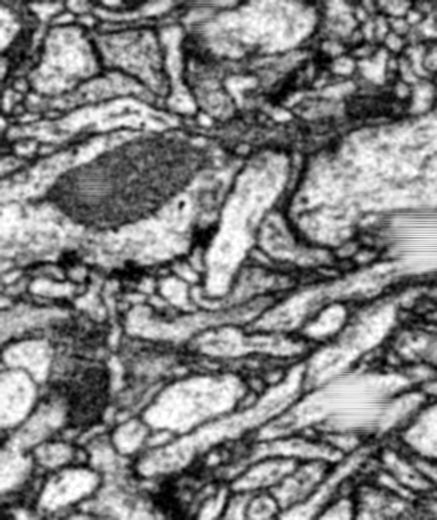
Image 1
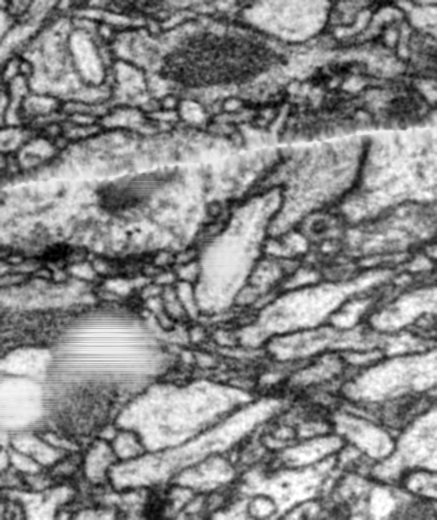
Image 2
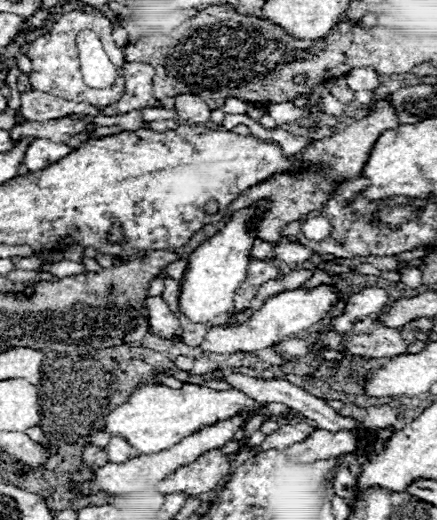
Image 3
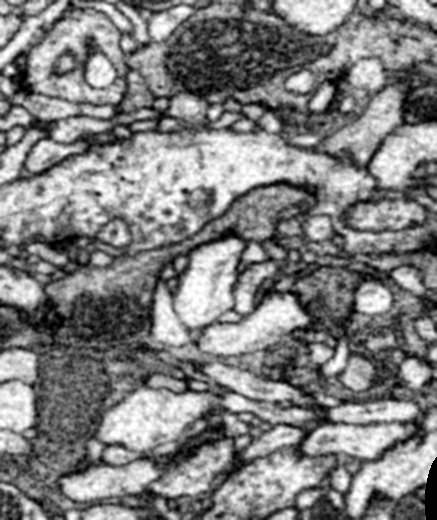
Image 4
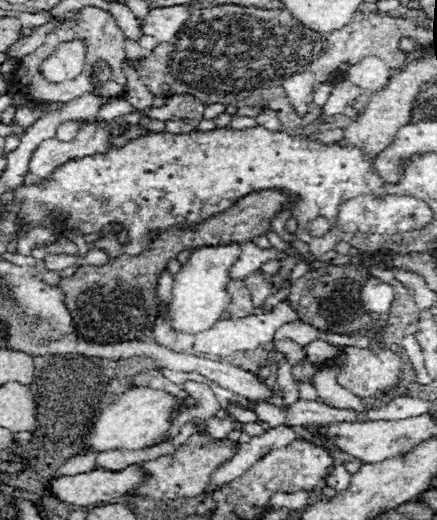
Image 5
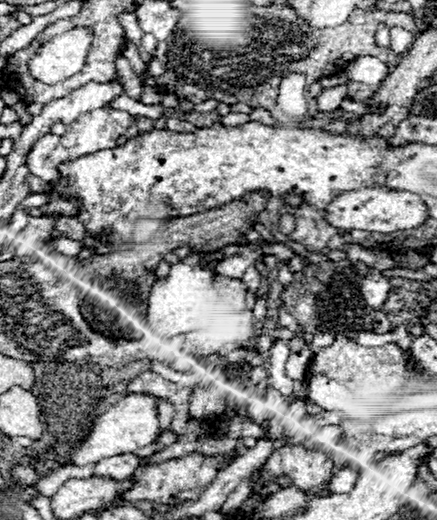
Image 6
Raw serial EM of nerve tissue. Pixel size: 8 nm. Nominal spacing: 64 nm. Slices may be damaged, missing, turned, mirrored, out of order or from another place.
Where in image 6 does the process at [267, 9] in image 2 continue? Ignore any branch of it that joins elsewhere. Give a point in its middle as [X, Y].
[325, 2]

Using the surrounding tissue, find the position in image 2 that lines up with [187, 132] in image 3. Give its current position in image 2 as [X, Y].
[183, 133]

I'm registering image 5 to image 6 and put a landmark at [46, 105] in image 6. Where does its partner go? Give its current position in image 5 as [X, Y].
[51, 108]

